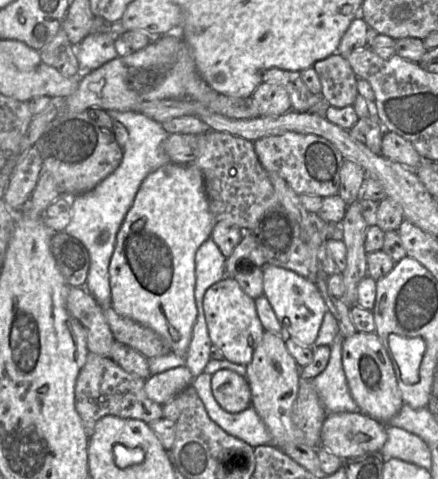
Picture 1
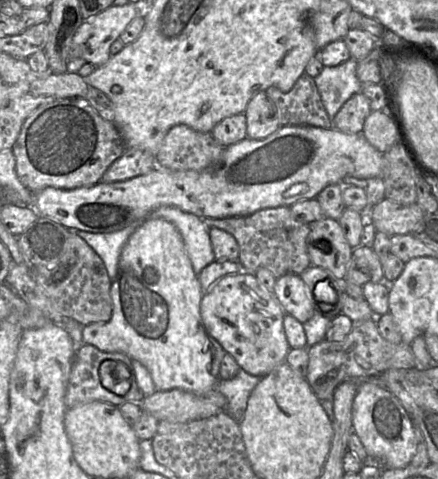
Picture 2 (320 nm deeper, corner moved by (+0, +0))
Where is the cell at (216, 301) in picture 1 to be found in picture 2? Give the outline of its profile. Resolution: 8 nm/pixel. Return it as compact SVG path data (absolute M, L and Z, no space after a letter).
M240 271L220 278L211 289L206 291L201 301L201 317L208 332L220 343L247 373L263 377L278 365L285 362L291 349L288 344L283 318L285 312L273 293L265 290L252 272Z

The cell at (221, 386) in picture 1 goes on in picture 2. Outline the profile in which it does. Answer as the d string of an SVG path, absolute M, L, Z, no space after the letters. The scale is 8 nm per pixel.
M151 219L144 222L129 237L122 248L118 261L118 269L115 278L111 282L110 294L113 303L112 317L108 322L97 322L86 325L82 329L83 344L91 344L104 352L120 352L129 356L132 360L141 362L150 372L158 391L180 389L197 394L204 394L215 389L220 378L220 365L226 351L220 343L208 332L201 317L201 301L204 291L198 276L193 270L192 263L186 252L182 236L175 225L165 219Z

